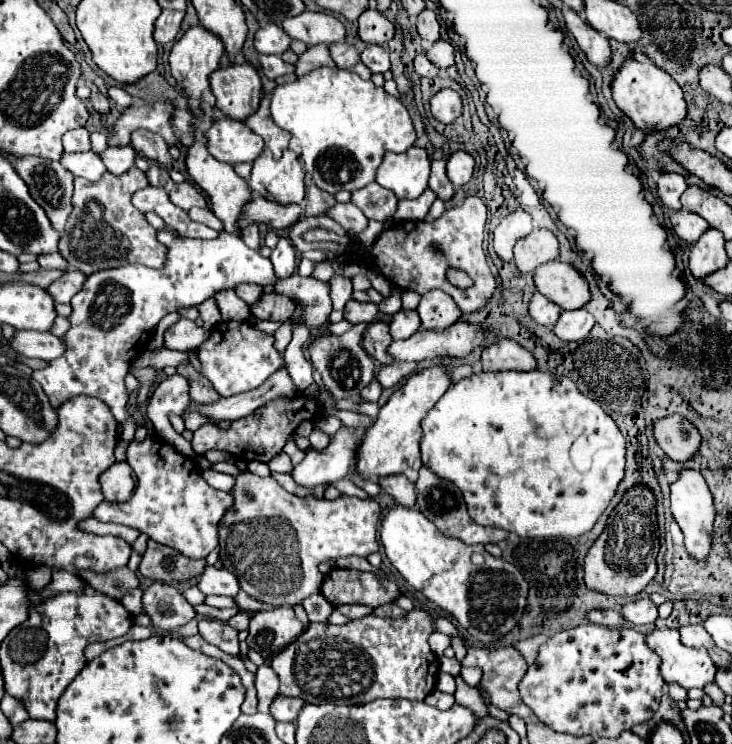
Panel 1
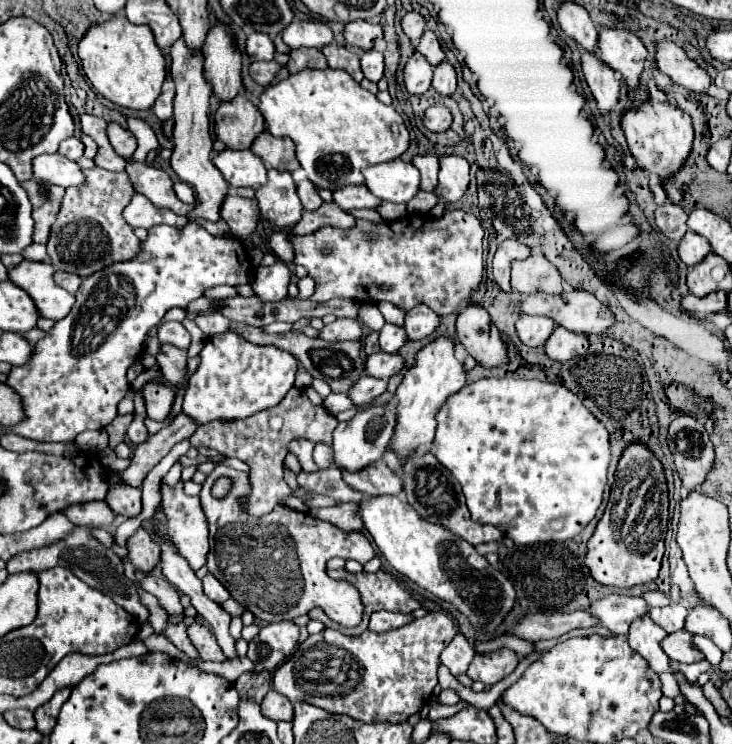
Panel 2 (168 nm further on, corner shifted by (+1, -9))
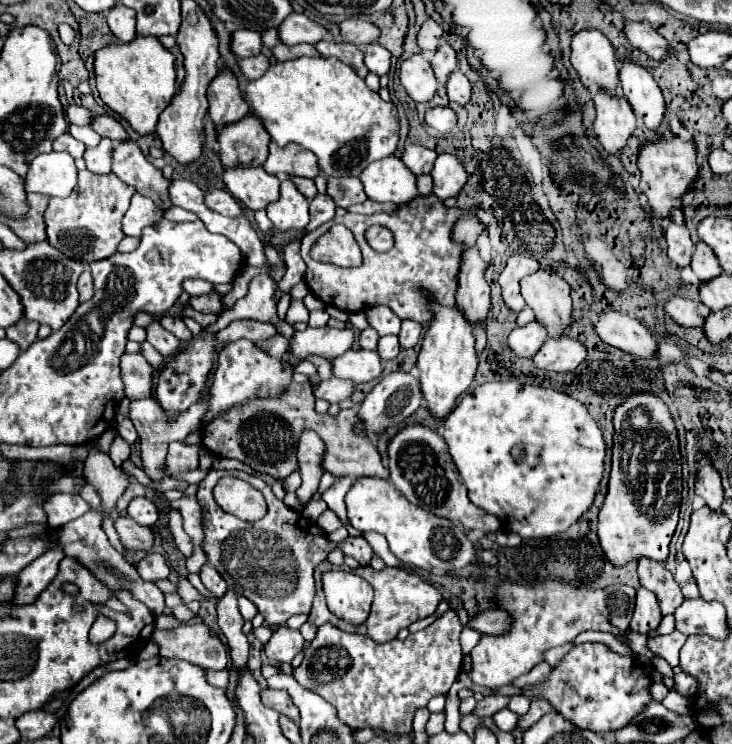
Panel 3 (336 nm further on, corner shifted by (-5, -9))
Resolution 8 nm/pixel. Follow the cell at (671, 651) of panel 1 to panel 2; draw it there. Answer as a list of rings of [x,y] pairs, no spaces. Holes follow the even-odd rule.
[[[649,615],[637,619],[631,629],[629,629],[629,645],[631,649],[635,649],[639,655],[643,655],[651,669],[655,673],[677,673],[671,667],[671,659],[665,655],[663,647],[661,647],[661,639],[665,639],[667,631],[663,631],[661,627],[657,627]]]

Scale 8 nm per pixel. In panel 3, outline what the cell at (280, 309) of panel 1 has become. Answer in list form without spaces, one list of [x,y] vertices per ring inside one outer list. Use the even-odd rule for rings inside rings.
[[[207,293],[199,297],[191,297],[189,305],[199,311],[199,313],[221,313],[221,295],[217,293]]]

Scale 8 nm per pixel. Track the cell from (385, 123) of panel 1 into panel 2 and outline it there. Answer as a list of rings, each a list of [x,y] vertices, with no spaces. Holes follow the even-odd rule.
[[[305,69],[267,87],[259,97],[259,111],[263,113],[271,135],[287,135],[293,139],[297,161],[317,189],[339,191],[339,187],[363,185],[363,167],[375,165],[377,161],[393,161],[409,147],[409,131],[401,115],[391,105],[381,103],[373,93],[365,91],[347,71],[341,69]]]

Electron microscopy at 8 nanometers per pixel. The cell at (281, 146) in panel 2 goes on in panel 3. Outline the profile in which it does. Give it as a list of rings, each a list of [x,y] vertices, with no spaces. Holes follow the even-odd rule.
[[[273,141],[269,145],[269,157],[263,169],[271,175],[297,175],[297,177],[309,177],[309,179],[315,179],[317,175],[321,175],[313,153],[309,155],[309,151],[305,151],[299,145],[279,147]]]

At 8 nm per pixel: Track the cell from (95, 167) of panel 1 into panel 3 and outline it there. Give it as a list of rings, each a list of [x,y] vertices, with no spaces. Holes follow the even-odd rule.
[[[43,153],[31,161],[27,175],[23,177],[25,191],[43,193],[49,197],[67,197],[77,181],[77,167],[67,153]]]

